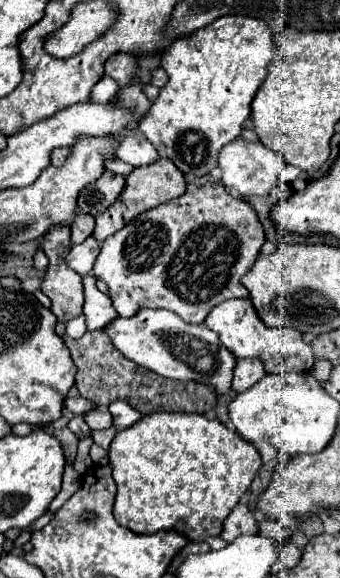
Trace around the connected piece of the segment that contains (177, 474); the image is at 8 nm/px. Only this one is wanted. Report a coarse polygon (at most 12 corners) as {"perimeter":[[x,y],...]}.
{"perimeter":[[154,412],[108,448],[116,522],[220,536],[262,464],[202,414]]}

